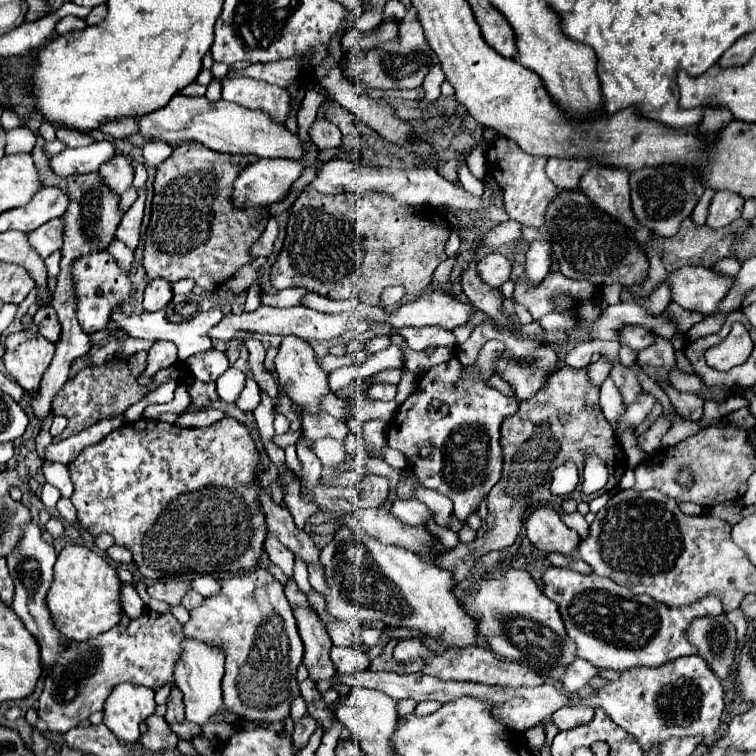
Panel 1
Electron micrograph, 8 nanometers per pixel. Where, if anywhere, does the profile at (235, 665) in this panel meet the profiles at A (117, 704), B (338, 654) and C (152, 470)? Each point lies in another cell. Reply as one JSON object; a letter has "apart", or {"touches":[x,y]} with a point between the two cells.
{"A":"apart","B":"apart","C":{"touches":[245,571]}}

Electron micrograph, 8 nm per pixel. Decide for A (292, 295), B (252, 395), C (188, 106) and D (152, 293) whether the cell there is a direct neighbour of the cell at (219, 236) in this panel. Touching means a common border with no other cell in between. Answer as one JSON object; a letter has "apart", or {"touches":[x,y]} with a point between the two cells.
{"A":"apart","B":"apart","C":{"touches":[218,150]},"D":{"touches":[161,278]}}

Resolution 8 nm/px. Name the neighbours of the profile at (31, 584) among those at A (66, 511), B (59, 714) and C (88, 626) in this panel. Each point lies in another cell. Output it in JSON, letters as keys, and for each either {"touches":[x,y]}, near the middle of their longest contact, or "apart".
{"A":"apart","B":{"touches":[58,654]},"C":{"touches":[48,608]}}

